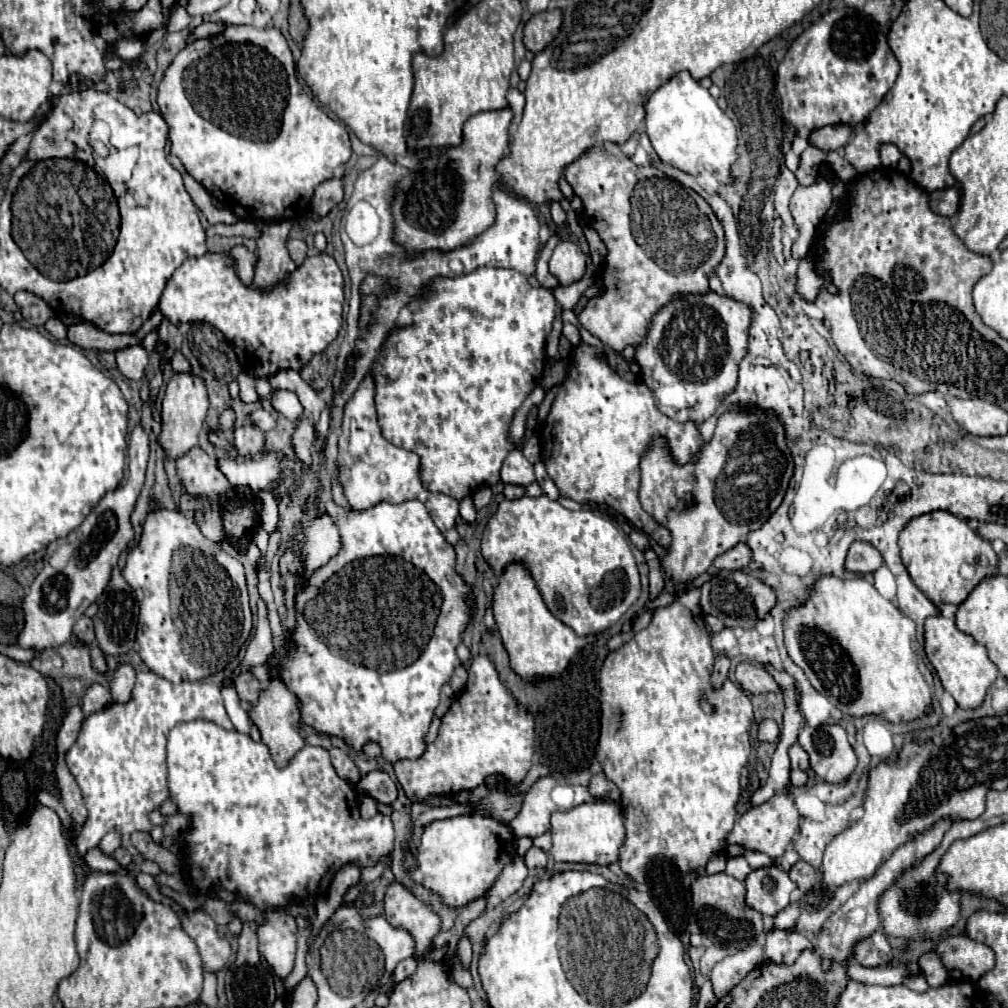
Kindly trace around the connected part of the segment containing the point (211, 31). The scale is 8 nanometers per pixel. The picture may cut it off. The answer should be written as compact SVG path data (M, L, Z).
M206 21L206 23L198 25L198 27L192 31L190 39L194 41L194 39L202 39L202 37L214 37L214 35L220 35L224 29L226 29L226 23L214 23L214 21Z

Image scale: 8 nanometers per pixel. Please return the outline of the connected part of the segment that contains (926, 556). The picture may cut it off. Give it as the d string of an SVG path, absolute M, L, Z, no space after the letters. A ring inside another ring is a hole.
M932 511L920 517L914 517L900 531L900 551L902 563L906 565L914 585L932 601L932 603L952 603L960 605L968 593L986 577L998 573L998 557L988 541L984 541L974 529L966 525L964 519L948 511ZM960 565L976 565L974 579L966 581L960 577Z

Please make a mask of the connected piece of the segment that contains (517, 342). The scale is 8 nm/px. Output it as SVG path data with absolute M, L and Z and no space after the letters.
M478 267L478 271L466 273L458 279L436 279L432 285L428 297L424 301L414 301L410 303L410 309L414 313L414 323L410 327L400 327L394 331L386 343L382 345L382 355L378 355L378 363L374 363L374 401L376 401L376 413L378 413L378 425L382 429L382 435L386 441L390 441L396 447L402 447L406 451L412 451L420 457L420 481L424 489L432 493L444 493L456 501L462 501L478 487L486 485L496 485L500 481L500 467L506 455L512 449L522 449L522 443L514 443L510 435L510 425L514 419L514 413L522 405L522 401L530 395L530 391L538 385L542 371L544 371L544 361L546 361L546 337L552 331L552 323L556 317L556 299L552 293L544 287L534 289L524 275L518 275L518 271L510 269L494 269L494 267Z

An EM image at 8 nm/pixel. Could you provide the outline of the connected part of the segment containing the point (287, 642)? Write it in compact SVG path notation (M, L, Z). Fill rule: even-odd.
M284 625L284 645L282 649L274 651L268 661L266 661L266 667L268 667L268 673L270 673L270 683L266 689L262 689L258 693L258 701L252 705L252 709L248 711L248 717L250 717L250 723L258 727L260 735L262 735L262 743L270 749L270 755L274 759L274 763L278 767L284 767L290 763L290 759L306 745L306 739L302 737L300 733L300 707L298 707L298 699L296 695L288 689L288 685L284 683L282 679L282 659L284 655L288 655L294 647L294 641L292 641L292 633L294 633L294 627L290 625Z

